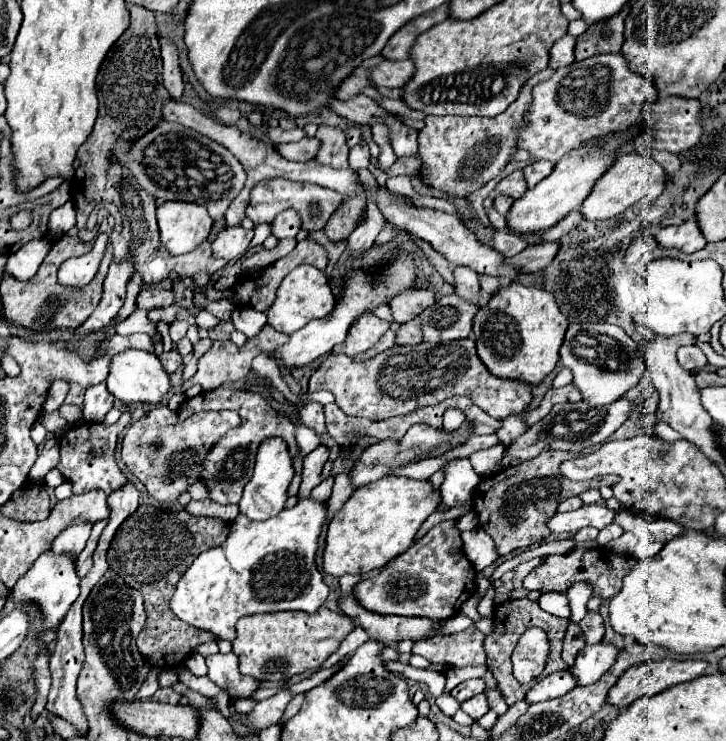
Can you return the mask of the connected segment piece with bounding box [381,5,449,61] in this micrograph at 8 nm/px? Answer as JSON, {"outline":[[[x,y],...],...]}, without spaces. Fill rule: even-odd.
{"outline":[[[441,5],[433,11],[427,11],[425,15],[419,15],[415,19],[411,19],[409,23],[405,23],[383,47],[381,55],[389,61],[401,61],[401,59],[409,59],[409,51],[411,45],[415,43],[415,37],[419,37],[423,31],[431,29],[433,25],[437,25],[439,21],[449,17],[449,7]]]}

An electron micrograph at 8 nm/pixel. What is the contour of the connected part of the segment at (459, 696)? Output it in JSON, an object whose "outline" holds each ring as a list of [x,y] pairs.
{"outline":[[[469,679],[469,681],[459,683],[459,685],[451,691],[451,695],[453,695],[459,703],[463,703],[463,701],[467,701],[467,699],[471,699],[471,697],[483,693],[483,691],[485,691],[483,679]]]}

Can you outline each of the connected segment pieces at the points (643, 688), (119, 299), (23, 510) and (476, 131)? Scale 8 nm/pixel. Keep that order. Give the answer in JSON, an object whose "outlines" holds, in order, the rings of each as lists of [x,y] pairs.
{"outlines":[[[[663,659],[663,661],[655,661],[655,663],[639,663],[629,667],[621,679],[609,689],[607,695],[607,703],[611,703],[617,709],[625,709],[629,707],[633,701],[641,699],[641,697],[651,697],[657,695],[673,685],[685,683],[685,681],[693,681],[701,675],[705,675],[707,671],[707,661],[675,661],[675,659]]],[[[123,257],[123,259],[115,259],[109,265],[109,273],[105,277],[103,283],[103,297],[97,305],[97,309],[91,313],[91,317],[75,331],[75,337],[85,339],[87,335],[99,331],[101,327],[107,327],[111,323],[111,319],[117,315],[119,307],[125,301],[125,285],[133,275],[133,259],[131,257]]],[[[25,481],[13,497],[1,507],[1,513],[15,521],[39,521],[49,517],[49,495],[33,481]]],[[[551,67],[535,73],[531,79],[527,79],[527,83],[523,83],[521,93],[517,97],[517,101],[513,101],[507,111],[503,111],[497,117],[453,117],[453,115],[445,115],[445,117],[433,117],[429,115],[425,119],[425,127],[419,131],[419,157],[423,161],[421,167],[421,183],[429,185],[437,191],[441,191],[445,197],[467,197],[473,191],[481,189],[487,181],[495,179],[501,169],[509,163],[511,153],[515,151],[515,127],[519,127],[519,123],[523,123],[523,111],[527,109],[527,103],[531,103],[531,87],[543,79],[549,79],[549,75],[553,73]]]]}

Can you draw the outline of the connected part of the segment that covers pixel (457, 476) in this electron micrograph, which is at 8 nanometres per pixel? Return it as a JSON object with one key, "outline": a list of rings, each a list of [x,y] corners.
{"outline":[[[453,459],[441,467],[443,471],[443,483],[441,483],[441,499],[447,503],[447,507],[457,507],[471,499],[479,475],[473,471],[469,459]]]}

